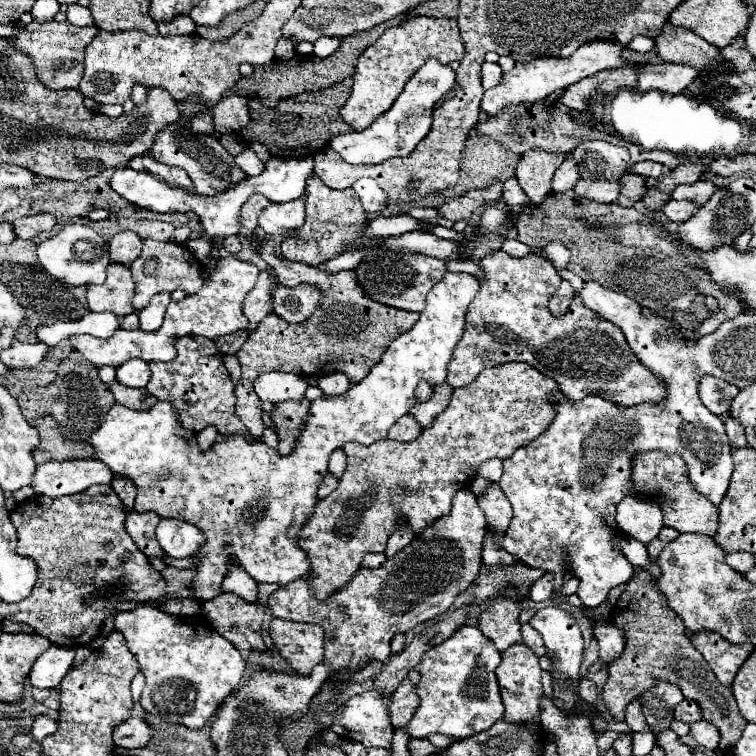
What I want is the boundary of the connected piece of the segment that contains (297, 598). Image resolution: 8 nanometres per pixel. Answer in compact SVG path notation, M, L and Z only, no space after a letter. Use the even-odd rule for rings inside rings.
M462 489L454 495L448 515L428 525L382 567L360 567L354 579L338 595L332 595L328 603L316 603L312 599L308 579L296 579L270 595L268 609L274 617L324 627L324 663L330 665L330 673L310 701L312 715L338 701L344 687L344 681L338 681L342 671L360 671L370 661L386 663L390 659L390 641L396 633L406 633L442 615L474 583L482 567L482 541L486 531L488 523L476 503L476 495L470 489Z

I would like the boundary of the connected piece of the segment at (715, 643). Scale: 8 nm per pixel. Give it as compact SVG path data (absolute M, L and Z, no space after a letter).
M712 631L692 633L691 642L704 655L722 685L732 685L732 679L738 673L738 665L742 665L754 651L750 643L732 645L720 635L714 635Z

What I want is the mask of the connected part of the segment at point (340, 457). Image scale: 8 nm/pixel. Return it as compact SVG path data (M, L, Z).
M336 449L332 455L330 455L330 461L328 461L328 471L340 479L340 475L344 473L346 469L346 457L344 457L344 451L342 449Z

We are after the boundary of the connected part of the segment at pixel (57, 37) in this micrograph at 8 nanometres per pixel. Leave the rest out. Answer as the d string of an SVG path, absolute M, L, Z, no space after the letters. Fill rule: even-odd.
M68 21L56 23L30 23L22 31L18 31L14 37L10 37L10 45L18 49L20 53L26 53L32 59L32 65L36 69L36 77L42 85L48 89L76 89L82 79L82 67L84 67L84 49L92 41L92 37L98 33L94 25L90 27L76 27Z

